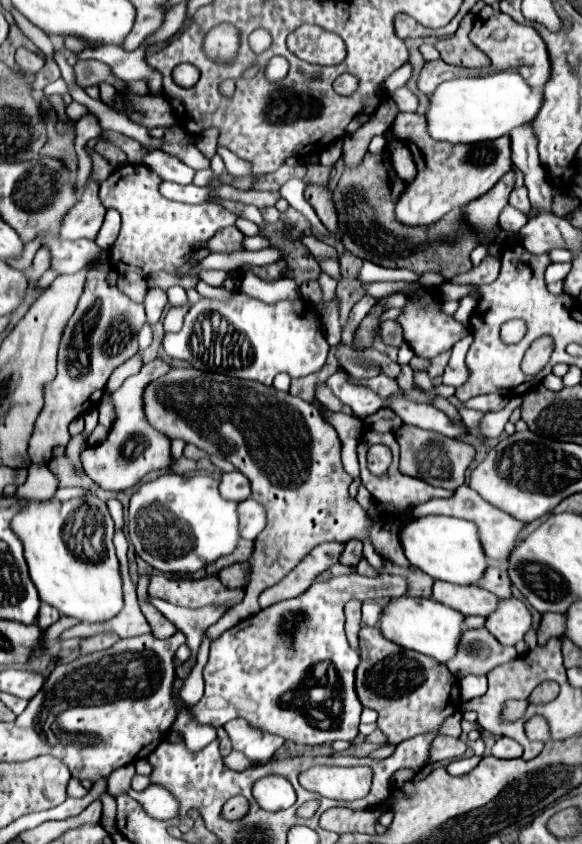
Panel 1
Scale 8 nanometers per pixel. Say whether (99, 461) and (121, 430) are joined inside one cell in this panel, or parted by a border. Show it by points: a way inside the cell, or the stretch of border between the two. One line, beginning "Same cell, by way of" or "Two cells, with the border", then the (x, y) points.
Same cell, by way of (112, 449)

